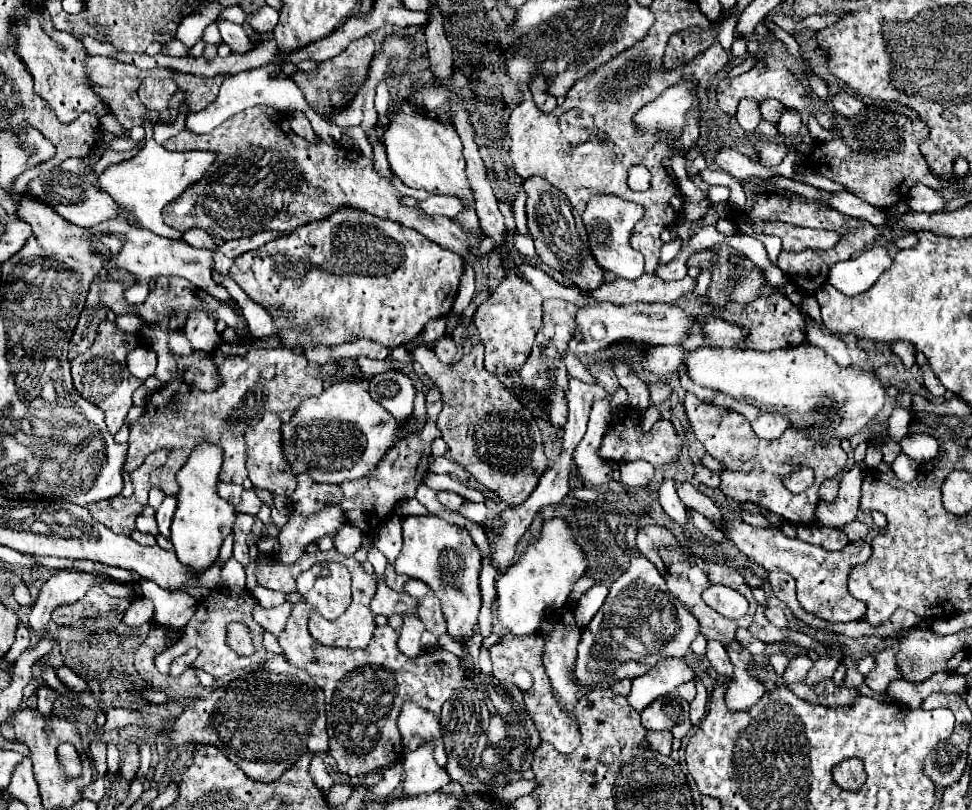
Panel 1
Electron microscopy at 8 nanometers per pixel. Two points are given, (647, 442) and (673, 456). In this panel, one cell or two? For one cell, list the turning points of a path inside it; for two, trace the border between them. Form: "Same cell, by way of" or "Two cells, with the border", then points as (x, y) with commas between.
Same cell, by way of (660, 448)

